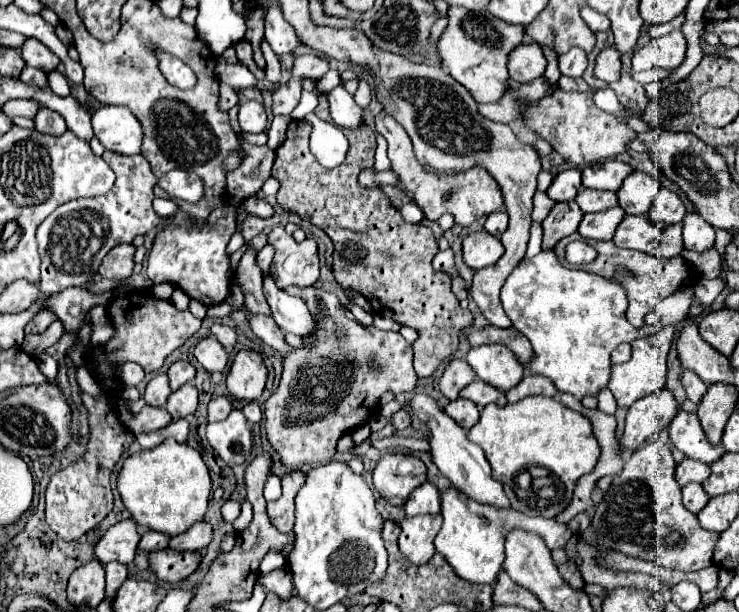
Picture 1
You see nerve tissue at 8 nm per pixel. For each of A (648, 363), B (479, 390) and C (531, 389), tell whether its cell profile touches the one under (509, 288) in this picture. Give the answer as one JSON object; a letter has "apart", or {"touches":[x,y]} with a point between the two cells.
{"A":{"touches":[610,375]},"B":"apart","C":{"touches":[546,377]}}

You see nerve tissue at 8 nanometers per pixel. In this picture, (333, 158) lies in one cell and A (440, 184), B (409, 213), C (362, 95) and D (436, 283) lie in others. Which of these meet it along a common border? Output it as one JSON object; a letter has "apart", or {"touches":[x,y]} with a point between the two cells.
{"A":"apart","B":"apart","C":"apart","D":{"touches":[314,155]}}

